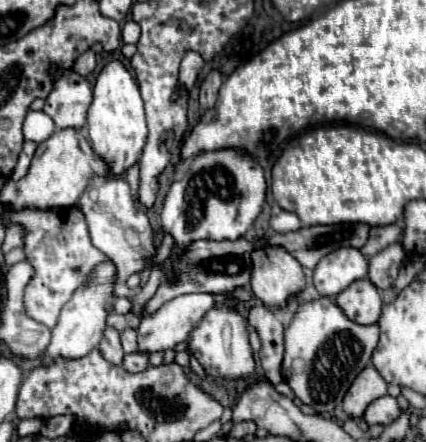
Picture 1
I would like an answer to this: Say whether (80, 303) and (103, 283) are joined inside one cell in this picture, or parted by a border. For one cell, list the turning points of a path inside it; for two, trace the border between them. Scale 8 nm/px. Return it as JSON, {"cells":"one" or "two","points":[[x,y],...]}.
{"cells":"one","points":[[94,296]]}

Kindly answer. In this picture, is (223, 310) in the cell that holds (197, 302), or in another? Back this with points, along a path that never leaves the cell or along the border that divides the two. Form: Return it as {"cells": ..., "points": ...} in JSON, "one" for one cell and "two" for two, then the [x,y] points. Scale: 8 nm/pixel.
{"cells":"two","points":[[186,341],[190,331],[193,331],[194,325],[200,321],[206,314],[206,311],[209,311],[214,306],[216,300],[213,294]]}

